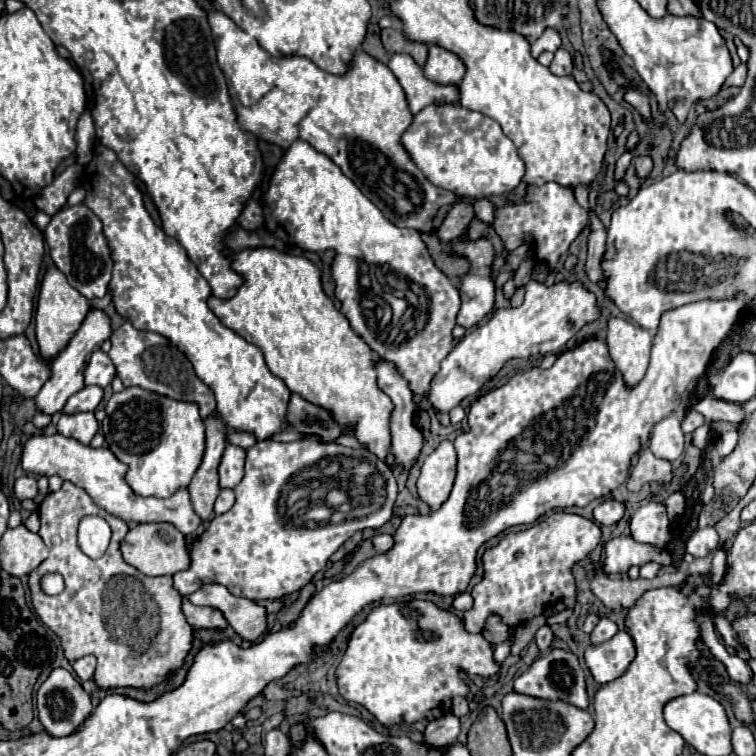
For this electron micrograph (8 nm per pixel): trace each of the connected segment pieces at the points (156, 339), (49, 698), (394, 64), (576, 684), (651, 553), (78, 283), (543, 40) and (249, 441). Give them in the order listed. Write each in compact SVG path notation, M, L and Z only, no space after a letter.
M124 322L118 330L110 336L110 360L116 366L116 376L124 382L124 386L140 386L144 390L158 392L162 396L170 396L174 400L196 402L200 406L200 416L208 416L214 408L214 394L212 390L194 374L190 360L164 336L148 330L136 330L130 322Z
M54 668L50 676L42 682L42 686L36 692L36 708L38 708L38 720L42 722L42 726L46 728L48 734L56 738L76 732L76 728L84 722L84 716L92 712L88 692L84 692L80 682L66 668Z
M392 54L388 68L394 72L400 86L404 88L412 114L420 112L428 104L452 104L458 100L456 86L438 86L430 82L424 76L422 68L408 54Z
M550 650L540 656L522 676L514 680L514 690L518 694L528 694L544 700L568 700L578 708L588 708L588 694L586 694L586 676L578 664L578 658L566 650Z
M618 536L606 542L606 560L608 572L628 572L630 566L644 566L646 562L658 562L662 566L670 564L670 554L662 548L654 548L650 544L640 544L632 536Z
M84 204L62 208L58 214L52 216L50 224L46 226L44 240L48 244L54 264L58 266L58 270L64 272L72 288L76 288L88 300L104 298L104 294L108 292L112 258L110 258L108 244L102 234L102 224L92 210L84 208Z
M546 28L542 32L542 36L532 44L532 56L538 58L544 50L550 50L550 52L556 52L560 48L560 32L554 30L554 28Z
M230 432L228 440L230 440L230 444L240 444L242 448L250 448L250 446L254 446L258 442L254 438L254 434L248 434L248 432Z

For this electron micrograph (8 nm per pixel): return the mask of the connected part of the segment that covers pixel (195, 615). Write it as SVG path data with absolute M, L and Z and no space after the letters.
M182 600L182 610L192 628L226 628L228 622L224 614L216 608L204 608L204 606L194 606L190 600Z

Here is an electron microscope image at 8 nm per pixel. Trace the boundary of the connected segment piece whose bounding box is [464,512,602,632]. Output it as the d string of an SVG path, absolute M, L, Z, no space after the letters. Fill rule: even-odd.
M556 512L540 524L504 536L498 546L484 552L484 578L472 588L474 608L464 612L466 630L482 632L490 614L500 614L508 626L520 626L562 598L576 596L572 566L598 546L600 536L598 524L568 512Z

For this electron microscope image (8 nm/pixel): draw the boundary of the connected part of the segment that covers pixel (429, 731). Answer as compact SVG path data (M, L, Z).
M448 712L438 720L432 720L424 732L426 744L432 744L434 748L440 748L440 750L456 742L458 734L460 734L460 718L454 716L452 712Z

